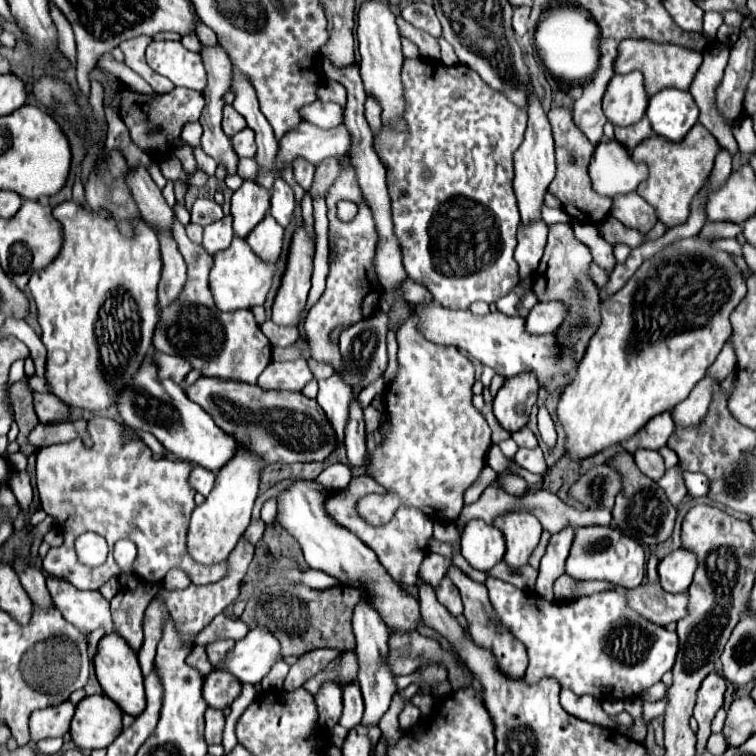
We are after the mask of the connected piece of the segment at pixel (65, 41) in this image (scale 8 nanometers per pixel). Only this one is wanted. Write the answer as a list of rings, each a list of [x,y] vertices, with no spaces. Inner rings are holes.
[[[55,6],[51,7],[51,17],[55,21],[55,25],[59,35],[59,49],[71,62],[77,66],[77,52],[73,29],[66,17]]]

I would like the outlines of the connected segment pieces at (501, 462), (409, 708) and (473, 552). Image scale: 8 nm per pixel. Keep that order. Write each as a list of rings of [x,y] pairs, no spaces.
[[[493,445],[490,448],[486,462],[487,465],[489,465],[495,472],[501,473],[511,471],[515,473],[515,475],[519,475],[519,477],[525,479],[527,483],[537,485],[537,483],[541,483],[541,481],[543,481],[543,477],[541,477],[541,475],[533,475],[533,473],[529,473],[527,469],[519,467],[515,461],[506,459],[498,445]]]
[[[409,703],[409,705],[405,705],[405,709],[403,709],[401,715],[399,715],[399,725],[401,725],[403,731],[405,731],[405,729],[411,729],[419,719],[421,719],[419,709]]]
[[[481,519],[469,521],[461,537],[461,555],[469,561],[471,567],[489,571],[505,555],[505,539],[501,529]]]

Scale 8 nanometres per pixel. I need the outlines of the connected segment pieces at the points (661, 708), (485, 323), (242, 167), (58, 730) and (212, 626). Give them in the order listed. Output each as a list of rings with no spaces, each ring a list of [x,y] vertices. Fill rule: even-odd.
[[[661,699],[661,701],[657,701],[657,703],[645,703],[645,705],[643,705],[645,723],[649,723],[651,719],[663,715],[665,713],[665,707],[667,707],[667,699]]]
[[[437,301],[417,303],[413,311],[419,319],[417,329],[427,341],[433,341],[435,345],[453,345],[483,365],[495,369],[495,373],[501,377],[513,377],[521,371],[535,371],[539,385],[545,387],[551,395],[559,395],[571,381],[567,373],[573,369],[573,351],[557,349],[553,333],[537,337],[529,335],[525,331],[525,319],[517,315],[509,317],[501,311],[475,315],[469,309],[447,309]]]
[[[239,159],[239,171],[243,179],[255,179],[259,173],[259,165],[255,159]]]
[[[69,701],[55,705],[55,707],[35,711],[29,719],[31,743],[37,743],[37,741],[49,739],[49,737],[63,737],[69,731],[73,711],[75,711],[75,707]]]
[[[217,615],[203,631],[199,631],[193,641],[195,645],[207,645],[217,639],[243,639],[247,635],[247,625],[241,619],[227,619],[225,615]]]

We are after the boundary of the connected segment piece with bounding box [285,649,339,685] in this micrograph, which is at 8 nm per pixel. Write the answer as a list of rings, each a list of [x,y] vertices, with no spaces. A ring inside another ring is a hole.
[[[315,649],[299,657],[299,661],[289,669],[285,685],[303,685],[307,679],[317,675],[339,655],[337,649]]]

